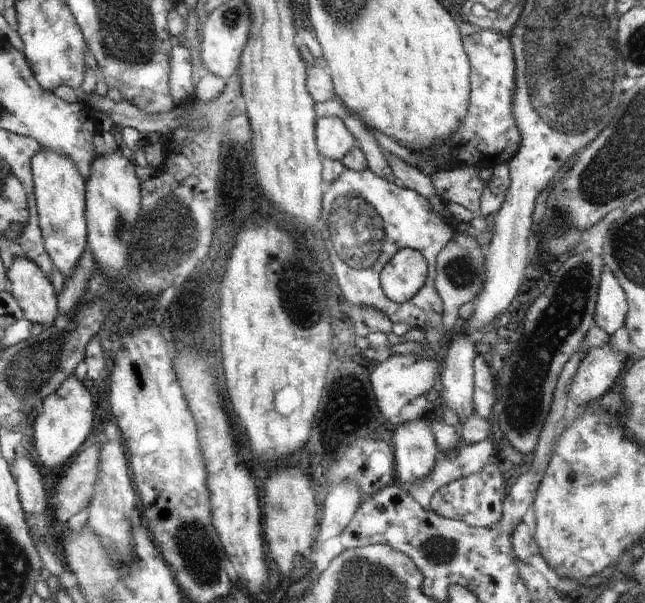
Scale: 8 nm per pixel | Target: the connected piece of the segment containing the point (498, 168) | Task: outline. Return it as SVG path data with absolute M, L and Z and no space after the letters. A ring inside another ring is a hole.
M503 162L493 167L493 177L484 187L480 197L480 210L478 215L484 217L498 212L505 200L505 195L510 187L510 174L508 164Z

